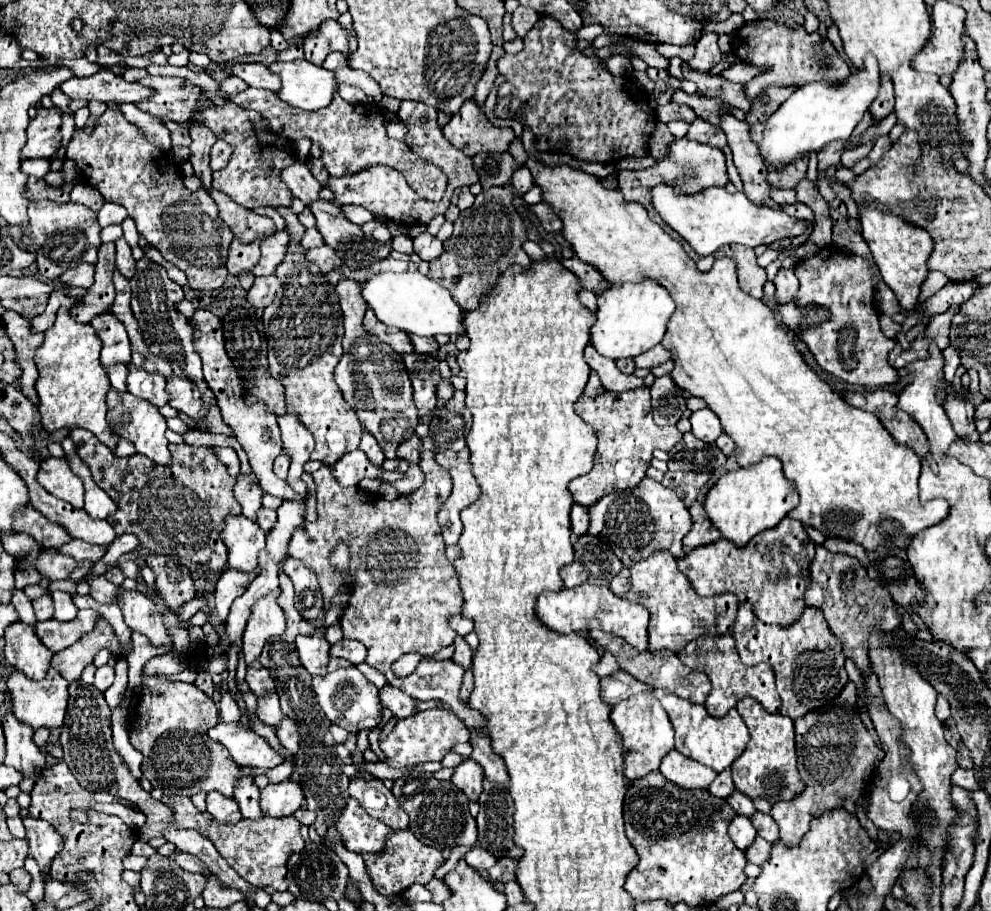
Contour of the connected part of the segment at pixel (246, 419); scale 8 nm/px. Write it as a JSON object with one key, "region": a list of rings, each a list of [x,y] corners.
{"region":[[[196,310],[194,318],[190,322],[196,322],[194,324],[194,344],[198,348],[202,364],[204,364],[204,380],[208,382],[210,390],[216,396],[218,408],[222,412],[222,420],[234,430],[236,440],[246,450],[252,472],[256,474],[256,478],[260,482],[260,488],[264,492],[280,498],[280,500],[294,500],[296,492],[292,490],[288,480],[278,478],[272,470],[274,458],[282,452],[282,440],[280,440],[280,428],[276,424],[276,416],[272,416],[268,406],[262,404],[262,402],[252,402],[252,404],[246,402],[244,380],[238,376],[238,370],[234,368],[234,364],[232,364],[232,360],[230,360],[230,356],[226,354],[226,348],[224,348],[220,318],[210,310]]]}

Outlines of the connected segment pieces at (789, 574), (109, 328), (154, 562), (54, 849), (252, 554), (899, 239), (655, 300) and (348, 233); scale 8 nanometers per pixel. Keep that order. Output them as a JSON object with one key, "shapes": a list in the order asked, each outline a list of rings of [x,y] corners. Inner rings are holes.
{"shapes":[[[[782,518],[778,526],[760,532],[746,546],[738,548],[728,538],[706,544],[680,556],[678,570],[690,580],[700,596],[732,592],[740,602],[748,602],[752,612],[764,624],[790,626],[804,610],[804,592],[810,584],[810,560],[816,544],[804,530],[804,524],[792,518]]],[[[100,312],[90,320],[90,326],[96,330],[96,336],[102,342],[102,356],[100,362],[104,366],[104,370],[108,370],[110,366],[116,364],[130,364],[130,342],[128,342],[128,334],[122,326],[122,322],[110,312]]],[[[148,554],[146,564],[156,574],[158,594],[164,598],[166,606],[170,606],[172,610],[196,596],[190,570],[186,566],[182,564],[176,566],[170,556],[160,556],[160,554]]],[[[30,816],[24,818],[24,826],[26,826],[26,838],[30,842],[28,856],[38,862],[40,876],[42,880],[46,880],[48,878],[46,868],[50,868],[52,858],[60,852],[62,838],[58,836],[58,832],[54,832],[54,828],[50,828],[50,824],[42,820],[34,820]]],[[[246,516],[226,518],[222,532],[228,546],[228,567],[240,572],[254,572],[258,568],[258,552],[264,548],[264,532]]],[[[864,202],[858,208],[858,212],[860,212],[862,236],[870,246],[872,258],[878,264],[884,282],[896,294],[904,310],[914,310],[920,296],[920,284],[928,276],[926,260],[932,252],[932,238],[922,228],[902,220],[902,216],[894,216],[892,212],[882,212],[880,208],[872,208],[868,202]]],[[[642,278],[640,282],[626,284],[610,284],[598,296],[598,312],[596,322],[590,330],[590,342],[598,352],[606,358],[628,358],[638,356],[652,346],[662,342],[668,320],[674,314],[674,300],[670,292],[652,278]]],[[[316,200],[316,202],[310,202],[308,208],[310,208],[310,212],[316,218],[316,228],[324,236],[324,242],[330,248],[334,248],[340,254],[340,258],[346,260],[346,266],[348,268],[366,268],[372,262],[382,260],[382,258],[386,258],[392,252],[392,246],[390,244],[378,244],[372,236],[366,236],[360,226],[352,224],[346,218],[346,214],[342,212],[342,206],[340,204],[334,204],[334,202],[328,202],[328,200]]]]}

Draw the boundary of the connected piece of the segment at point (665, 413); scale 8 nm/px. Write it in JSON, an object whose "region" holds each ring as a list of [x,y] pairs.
{"region":[[[662,376],[656,378],[656,382],[650,386],[650,392],[652,392],[654,422],[658,426],[676,424],[686,410],[682,388],[678,388],[678,384],[670,376]]]}

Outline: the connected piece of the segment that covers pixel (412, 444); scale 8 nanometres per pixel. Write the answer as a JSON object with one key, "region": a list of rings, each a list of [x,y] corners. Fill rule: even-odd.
{"region":[[[412,436],[410,440],[402,442],[402,446],[398,446],[396,456],[408,460],[410,464],[418,464],[418,460],[420,460],[420,450],[418,450],[418,446],[420,446],[420,438],[418,438],[418,436]]]}

